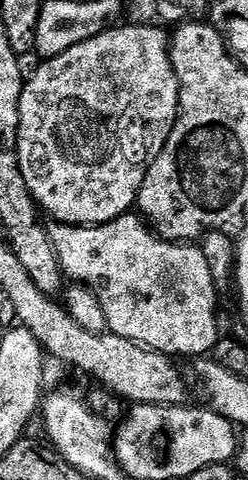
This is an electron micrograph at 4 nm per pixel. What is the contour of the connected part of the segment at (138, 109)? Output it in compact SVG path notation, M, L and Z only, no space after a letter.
M120 24L114 28L108 28L103 33L93 36L89 40L85 40L81 44L77 44L73 48L69 48L69 52L61 52L61 56L56 58L48 58L40 61L39 67L35 71L30 71L29 77L24 81L23 91L21 92L21 128L19 129L19 167L21 168L21 176L25 176L25 184L29 184L29 192L35 197L35 203L39 205L40 211L44 215L52 214L50 217L56 222L64 222L65 224L73 224L74 226L100 226L109 220L117 220L117 216L128 213L139 201L139 189L145 180L145 176L149 172L151 165L157 160L157 156L165 148L165 144L169 140L169 136L173 132L175 122L179 119L179 81L177 80L177 72L175 65L171 59L171 40L168 31L160 28L158 25L143 26L147 24L135 24L139 26L126 26Z

